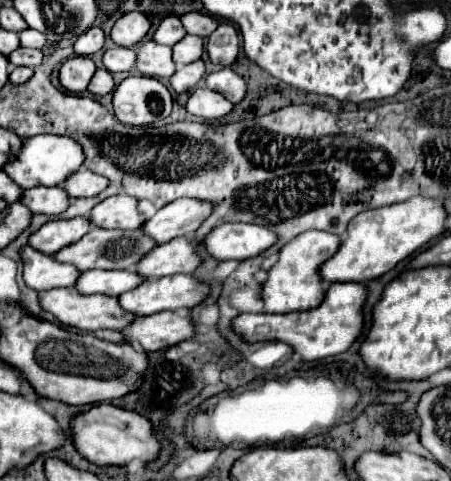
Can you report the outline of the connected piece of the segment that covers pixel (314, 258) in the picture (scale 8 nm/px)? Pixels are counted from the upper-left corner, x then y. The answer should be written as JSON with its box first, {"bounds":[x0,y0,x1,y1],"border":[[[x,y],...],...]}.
{"bounds":[263,231,341,313],"border":[[[309,231],[301,233],[301,237],[295,237],[289,241],[281,253],[279,261],[269,269],[269,279],[263,283],[263,301],[267,313],[293,313],[303,309],[315,309],[325,299],[325,287],[323,279],[319,275],[319,267],[335,255],[335,251],[341,245],[341,237],[325,231]]]}

